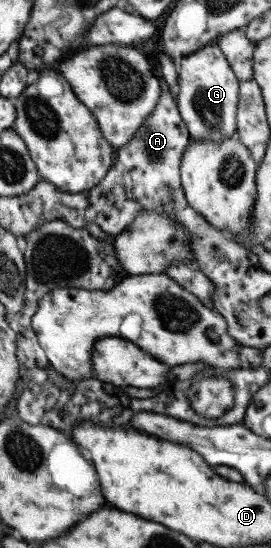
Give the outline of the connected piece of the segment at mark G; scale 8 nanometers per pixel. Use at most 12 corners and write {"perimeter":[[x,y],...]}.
{"perimeter":[[215,43],[176,62],[189,138],[236,133],[238,83]]}

